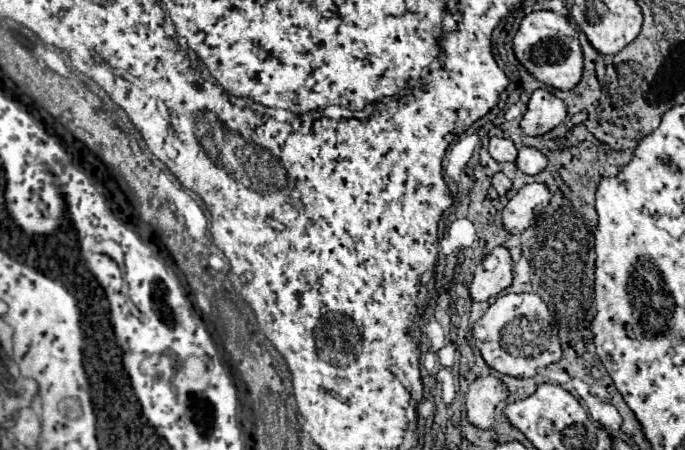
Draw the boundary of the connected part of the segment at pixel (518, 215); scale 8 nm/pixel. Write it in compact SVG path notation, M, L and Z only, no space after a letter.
M533 182L523 186L503 208L503 224L511 234L519 234L535 224L537 208L547 206L551 192L545 184Z

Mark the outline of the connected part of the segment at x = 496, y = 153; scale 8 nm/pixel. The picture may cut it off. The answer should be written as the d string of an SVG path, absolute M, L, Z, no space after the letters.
M491 138L487 150L497 162L515 162L517 158L517 148L509 138Z

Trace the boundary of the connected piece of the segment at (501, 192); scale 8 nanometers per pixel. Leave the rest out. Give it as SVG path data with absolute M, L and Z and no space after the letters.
M497 172L495 176L493 176L493 180L491 180L491 188L493 188L493 192L495 192L495 196L505 196L507 194L507 190L511 188L511 180L503 174L503 172Z

